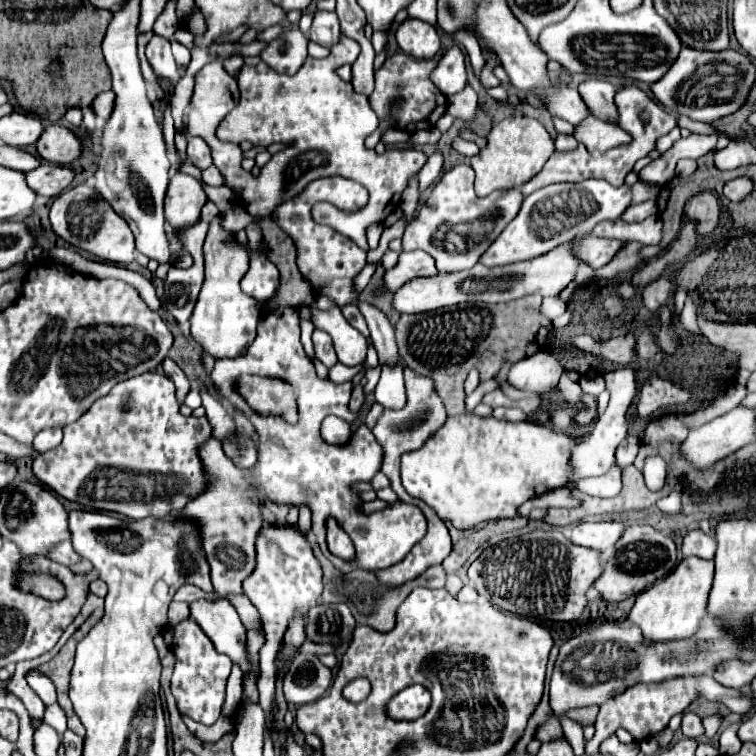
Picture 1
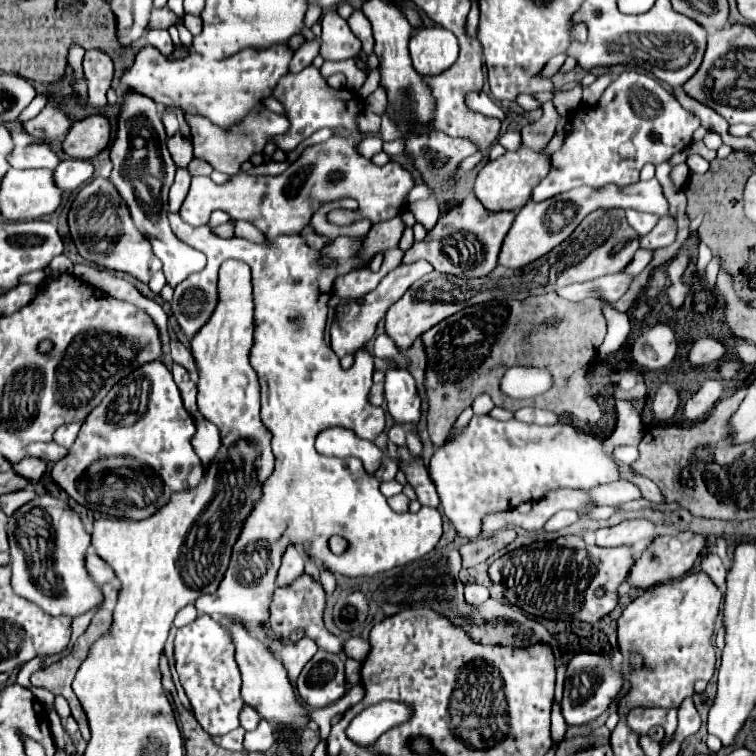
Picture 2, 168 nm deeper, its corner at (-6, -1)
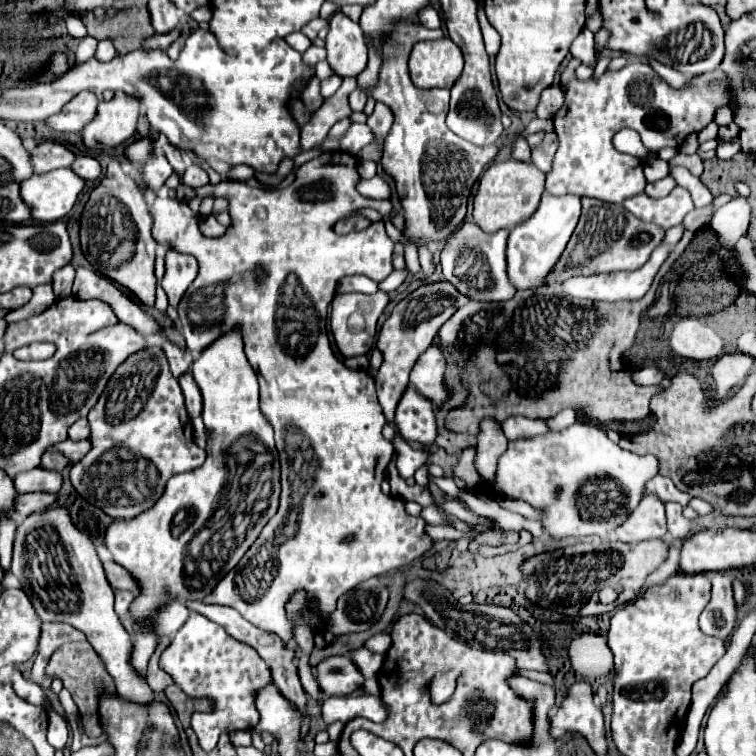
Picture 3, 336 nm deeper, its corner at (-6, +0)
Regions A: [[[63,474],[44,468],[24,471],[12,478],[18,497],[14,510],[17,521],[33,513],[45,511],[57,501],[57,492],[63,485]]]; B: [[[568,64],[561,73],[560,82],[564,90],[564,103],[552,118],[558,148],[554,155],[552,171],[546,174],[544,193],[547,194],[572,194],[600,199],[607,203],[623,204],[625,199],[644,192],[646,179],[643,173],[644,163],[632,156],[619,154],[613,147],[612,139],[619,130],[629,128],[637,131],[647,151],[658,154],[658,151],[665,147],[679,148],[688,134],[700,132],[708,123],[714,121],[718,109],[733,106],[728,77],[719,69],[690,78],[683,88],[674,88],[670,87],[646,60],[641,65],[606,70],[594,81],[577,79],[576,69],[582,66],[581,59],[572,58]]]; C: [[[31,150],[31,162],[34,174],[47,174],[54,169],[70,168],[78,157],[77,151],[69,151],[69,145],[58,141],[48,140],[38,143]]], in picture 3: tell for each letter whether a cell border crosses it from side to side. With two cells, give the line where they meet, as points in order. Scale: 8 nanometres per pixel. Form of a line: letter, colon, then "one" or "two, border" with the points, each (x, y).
A: two, border (18, 494), (29, 491), (46, 491), (55, 494)
B: one
C: one

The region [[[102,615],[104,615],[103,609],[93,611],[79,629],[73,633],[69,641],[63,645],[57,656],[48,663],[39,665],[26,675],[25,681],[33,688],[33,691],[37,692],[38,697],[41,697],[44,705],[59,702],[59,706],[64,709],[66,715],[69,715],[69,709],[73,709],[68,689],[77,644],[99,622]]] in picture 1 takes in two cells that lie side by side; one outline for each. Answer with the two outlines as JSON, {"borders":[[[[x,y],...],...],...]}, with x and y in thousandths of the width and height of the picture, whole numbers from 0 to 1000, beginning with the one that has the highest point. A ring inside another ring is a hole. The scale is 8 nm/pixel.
{"borders":[[[[136,806],[123,808],[118,813],[118,817],[106,827],[104,832],[97,837],[91,848],[83,853],[75,868],[70,869],[63,877],[57,877],[48,884],[52,892],[63,896],[70,903],[74,913],[75,929],[85,938],[87,946],[91,946],[91,938],[97,938],[97,933],[91,926],[90,911],[102,852],[131,823],[135,813],[138,813]]],[[[42,886],[33,896],[33,901],[49,915],[50,922],[54,922],[58,933],[69,933],[75,929],[74,913],[67,899],[52,892],[50,886]]]]}

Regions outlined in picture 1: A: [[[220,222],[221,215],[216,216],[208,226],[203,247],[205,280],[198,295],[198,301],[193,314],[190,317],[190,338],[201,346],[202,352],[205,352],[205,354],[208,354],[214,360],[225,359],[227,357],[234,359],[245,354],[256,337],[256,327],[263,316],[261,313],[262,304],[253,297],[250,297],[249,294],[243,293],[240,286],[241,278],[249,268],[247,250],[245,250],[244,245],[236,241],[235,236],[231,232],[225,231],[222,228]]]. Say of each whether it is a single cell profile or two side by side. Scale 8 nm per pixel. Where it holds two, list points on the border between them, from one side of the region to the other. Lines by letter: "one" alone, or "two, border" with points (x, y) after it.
A: one

